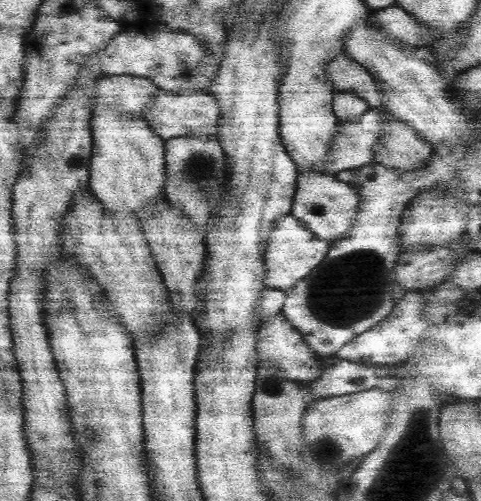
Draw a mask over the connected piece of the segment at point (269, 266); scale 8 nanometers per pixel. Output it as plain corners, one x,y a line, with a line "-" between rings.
288,213
276,220
274,230
266,243
264,262
266,262
267,288
286,291
291,289
299,280
315,270
324,260
332,242
320,239
308,230
301,220

